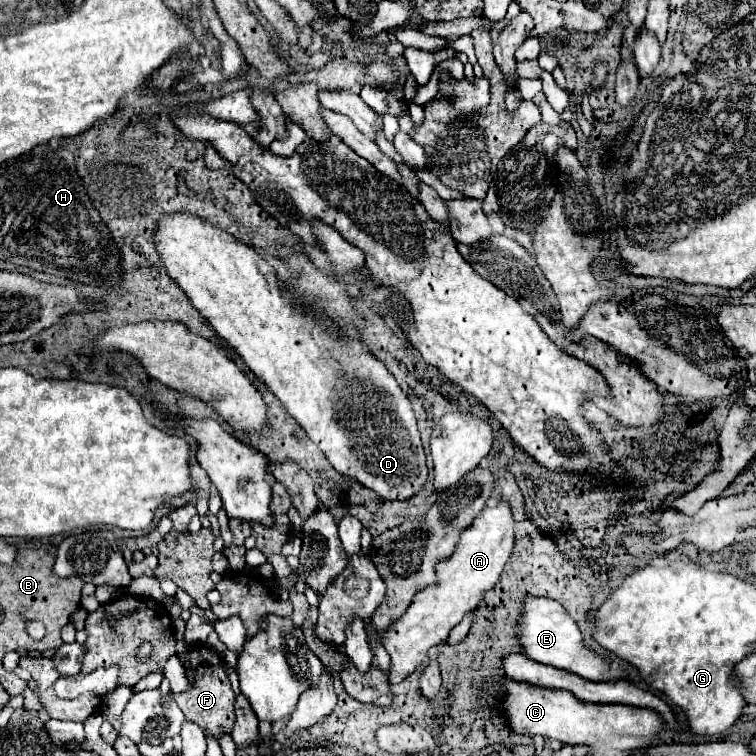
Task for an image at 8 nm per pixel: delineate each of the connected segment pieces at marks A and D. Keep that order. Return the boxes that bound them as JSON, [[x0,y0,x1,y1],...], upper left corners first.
[[384,500,516,684],[152,214,428,502]]

